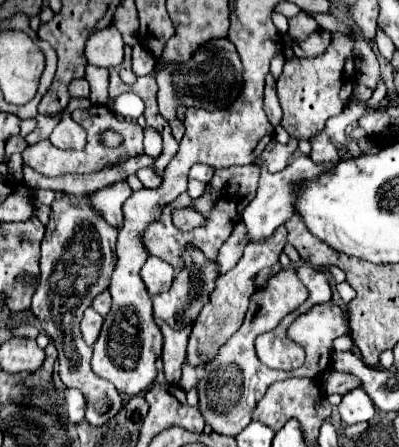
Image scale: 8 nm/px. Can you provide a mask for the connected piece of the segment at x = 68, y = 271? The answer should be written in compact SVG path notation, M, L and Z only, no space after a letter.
M66 194L62 198L56 198L52 202L50 220L46 224L46 234L42 240L42 258L40 258L40 270L42 280L32 296L30 310L40 320L44 332L52 338L52 342L58 348L58 364L60 364L60 380L66 384L66 388L78 388L88 404L94 404L98 398L108 396L112 400L112 412L106 416L96 416L92 408L88 408L86 420L90 424L104 424L110 416L114 416L120 408L120 394L118 390L98 378L90 368L90 356L92 348L86 346L80 332L82 314L86 308L92 306L92 300L108 290L110 276L114 272L114 264L118 262L118 256L114 252L116 248L116 236L118 228L106 224L94 208L90 208L90 196L78 196L76 202L72 202Z

